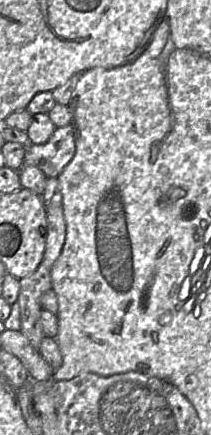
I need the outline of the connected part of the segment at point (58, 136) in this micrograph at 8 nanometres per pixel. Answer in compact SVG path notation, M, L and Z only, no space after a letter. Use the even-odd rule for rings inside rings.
M71 124L56 127L44 144L29 144L23 165L39 168L47 178L57 178L76 152L74 129Z

